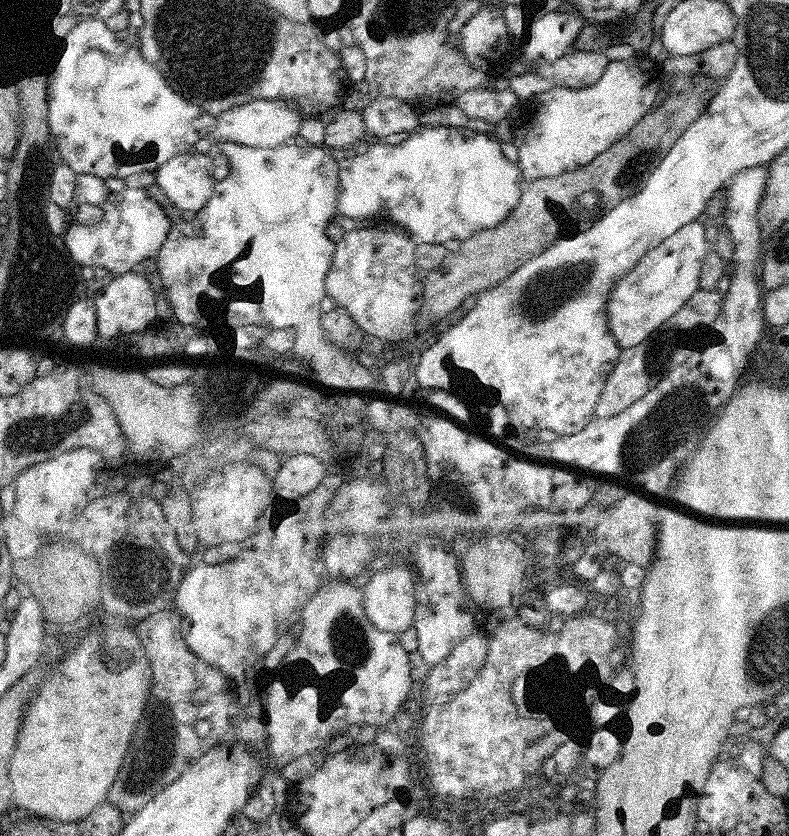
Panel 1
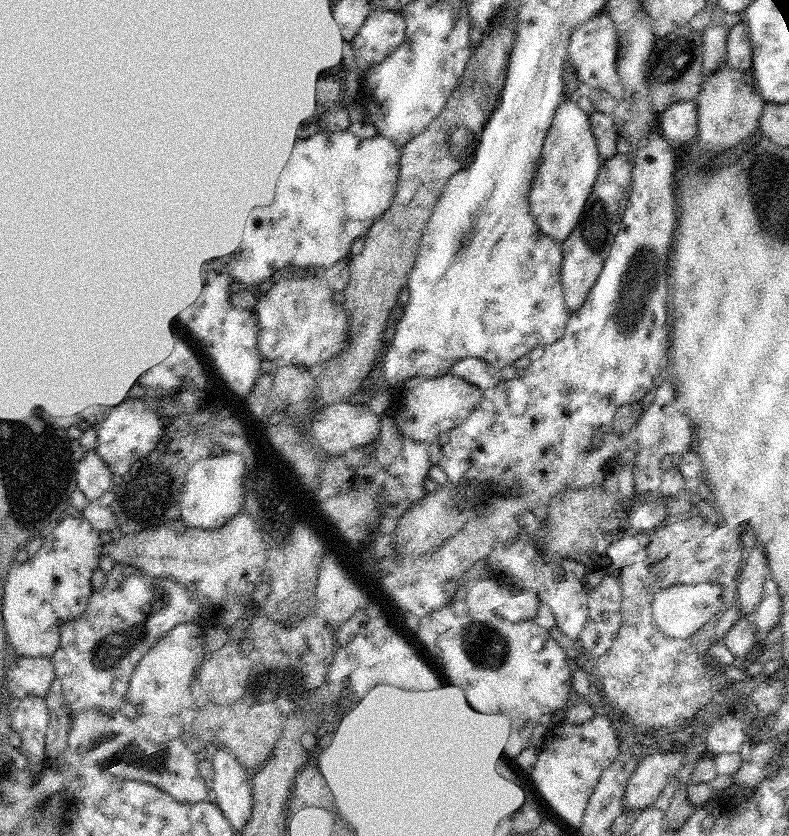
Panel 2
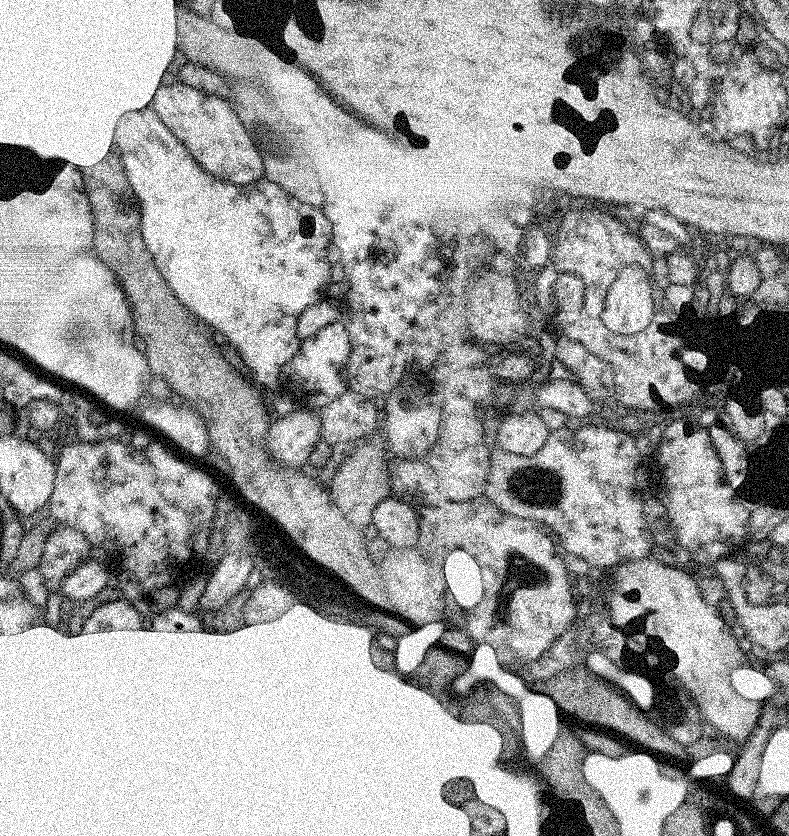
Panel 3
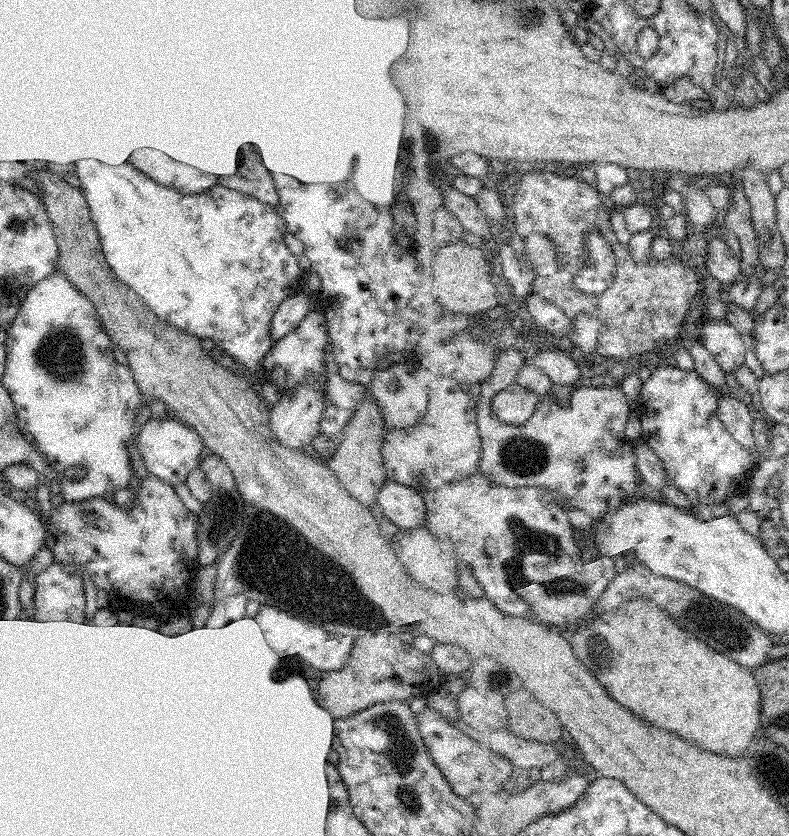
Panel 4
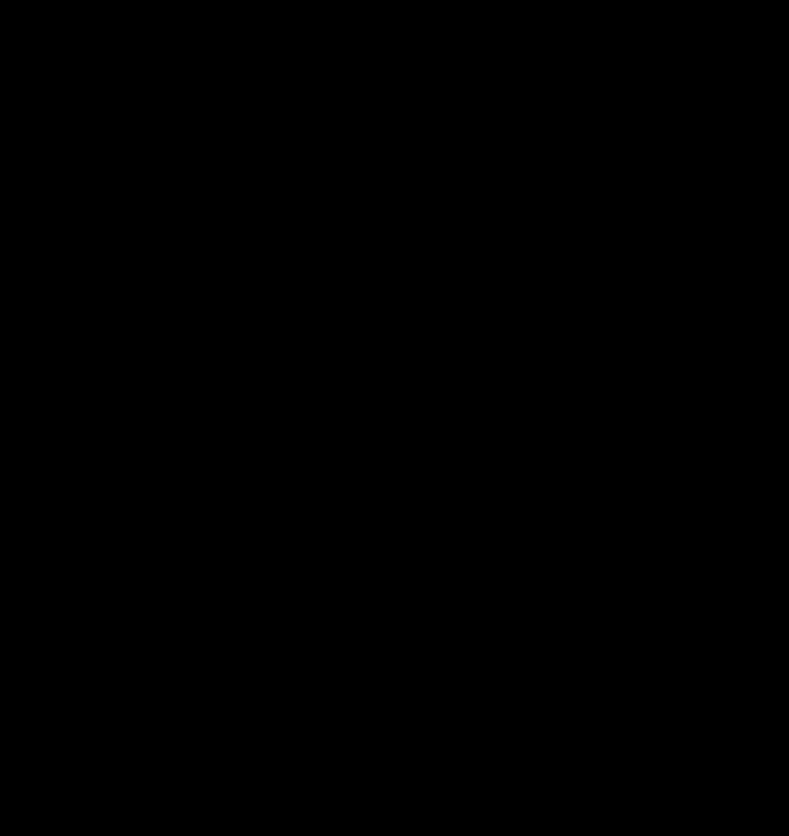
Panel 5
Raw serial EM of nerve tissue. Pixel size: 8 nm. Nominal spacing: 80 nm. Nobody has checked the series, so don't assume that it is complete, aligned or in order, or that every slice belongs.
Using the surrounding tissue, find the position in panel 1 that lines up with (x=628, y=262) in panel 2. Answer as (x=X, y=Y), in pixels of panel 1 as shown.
(x=670, y=400)

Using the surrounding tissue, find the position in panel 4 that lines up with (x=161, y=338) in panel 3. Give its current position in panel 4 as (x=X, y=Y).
(x=143, y=352)

